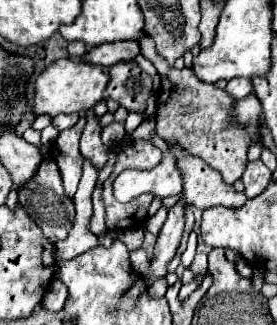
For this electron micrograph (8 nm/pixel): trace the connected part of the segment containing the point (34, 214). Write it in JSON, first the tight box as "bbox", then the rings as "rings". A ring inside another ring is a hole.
{"bbox":[17,158,75,244],"rings":[[[43,158],[35,176],[27,184],[17,188],[17,194],[19,194],[19,204],[25,208],[29,218],[43,230],[43,236],[51,244],[67,238],[71,230],[71,222],[75,218],[75,206],[73,206],[73,200],[69,200],[63,192],[63,180],[61,180],[57,162],[53,158]]]}

